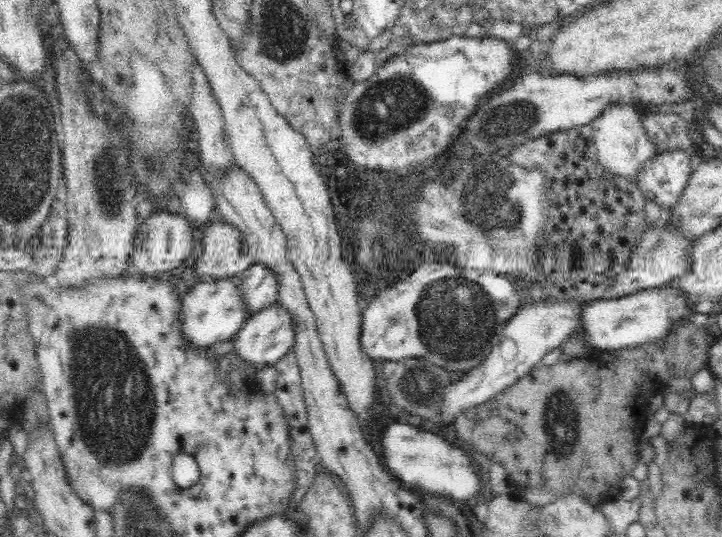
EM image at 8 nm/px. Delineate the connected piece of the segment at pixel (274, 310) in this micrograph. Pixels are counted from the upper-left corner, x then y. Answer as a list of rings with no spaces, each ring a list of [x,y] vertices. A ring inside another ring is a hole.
[[[279,300],[254,313],[234,338],[234,351],[254,364],[277,364],[293,350],[298,336],[298,322],[294,311],[284,306]]]

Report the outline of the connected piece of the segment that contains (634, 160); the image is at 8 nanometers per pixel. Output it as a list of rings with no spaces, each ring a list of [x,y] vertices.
[[[632,105],[606,108],[590,128],[596,137],[597,155],[600,157],[601,165],[626,182],[638,183],[639,178],[642,177],[644,165],[659,154],[654,138],[648,135],[648,128]]]

